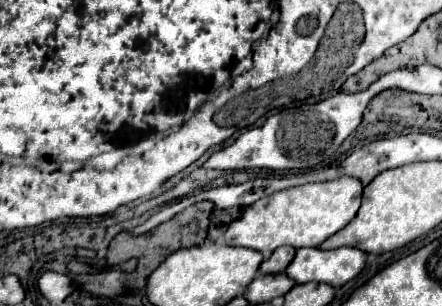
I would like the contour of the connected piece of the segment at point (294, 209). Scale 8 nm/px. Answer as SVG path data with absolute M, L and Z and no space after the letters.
M342 176L330 182L314 182L294 186L272 196L260 198L248 206L238 220L234 220L224 238L228 246L244 246L262 254L272 254L280 246L319 246L326 238L342 230L358 212L362 200L362 184L356 178Z

